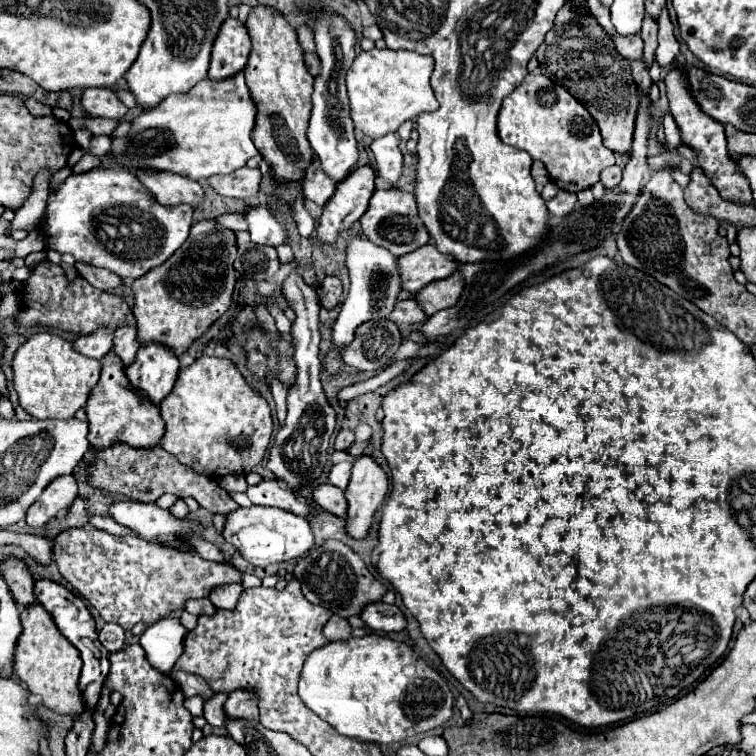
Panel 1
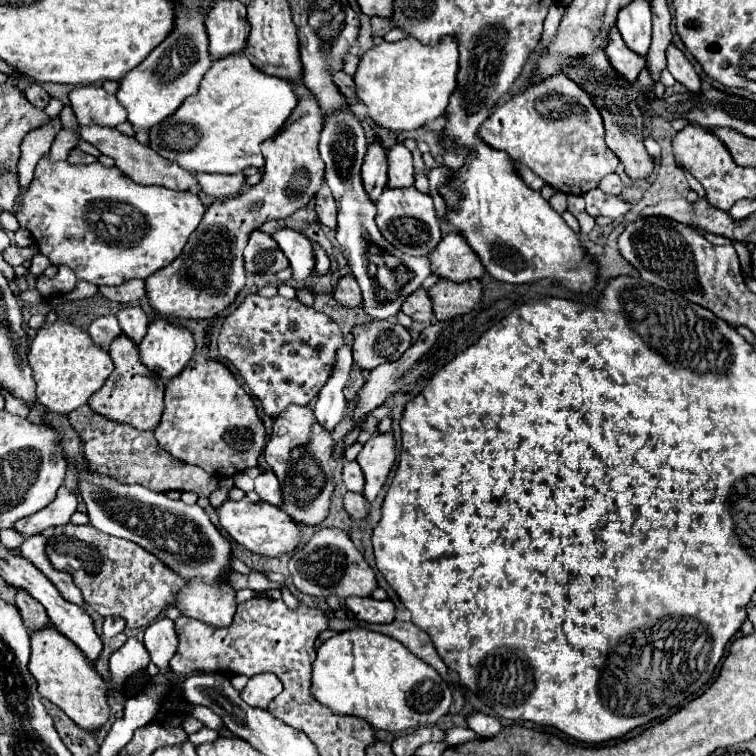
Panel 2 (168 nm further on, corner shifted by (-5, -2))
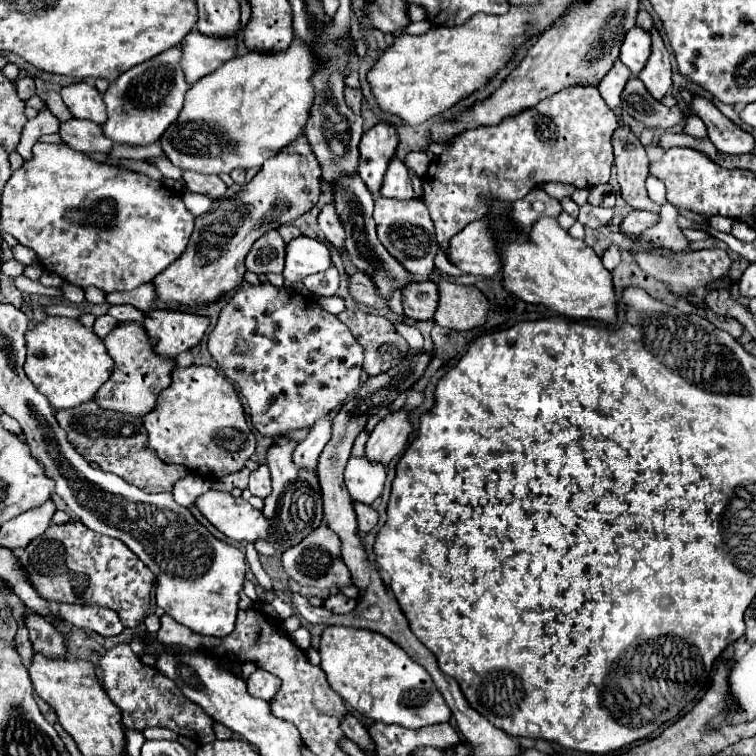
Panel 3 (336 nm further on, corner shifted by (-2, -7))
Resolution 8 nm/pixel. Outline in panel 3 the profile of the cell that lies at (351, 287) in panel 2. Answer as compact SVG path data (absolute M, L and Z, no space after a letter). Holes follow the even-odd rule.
M355 273L349 277L349 295L357 301L359 307L367 309L385 309L387 301L381 301L377 297L373 281L365 273Z

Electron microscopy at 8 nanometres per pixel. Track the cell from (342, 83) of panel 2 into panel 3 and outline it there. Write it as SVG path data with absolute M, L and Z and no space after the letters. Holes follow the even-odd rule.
M345 87L345 101L347 105L355 111L355 113L361 113L361 101L363 101L363 95L361 95L361 89L351 89L351 87Z

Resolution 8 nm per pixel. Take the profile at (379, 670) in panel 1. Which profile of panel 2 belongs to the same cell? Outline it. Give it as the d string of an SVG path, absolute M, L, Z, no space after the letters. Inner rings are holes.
M364 628L344 630L328 638L318 648L312 674L312 694L320 704L336 714L360 716L388 732L436 724L452 704L448 684L432 666L392 636Z

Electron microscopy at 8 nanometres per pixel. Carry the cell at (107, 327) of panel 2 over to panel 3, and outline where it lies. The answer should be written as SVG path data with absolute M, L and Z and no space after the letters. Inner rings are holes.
M103 315L103 317L97 317L95 319L95 325L93 325L93 333L97 333L97 337L105 337L109 331L113 331L117 327L117 321L113 321L113 317L109 315Z

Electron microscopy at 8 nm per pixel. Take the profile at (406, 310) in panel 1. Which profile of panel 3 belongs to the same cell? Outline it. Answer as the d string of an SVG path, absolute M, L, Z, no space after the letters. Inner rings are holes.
M419 281L407 285L403 289L403 309L409 319L431 319L437 309L437 285L433 281Z

